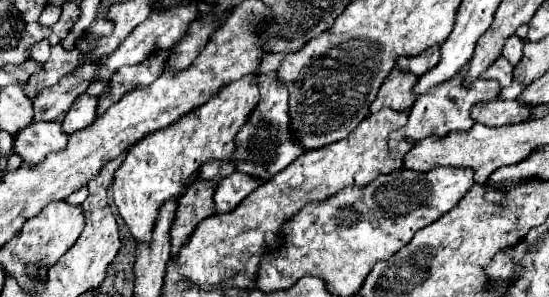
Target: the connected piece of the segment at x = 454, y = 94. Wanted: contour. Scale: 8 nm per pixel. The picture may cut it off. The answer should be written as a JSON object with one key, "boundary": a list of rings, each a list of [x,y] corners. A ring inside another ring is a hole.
{"boundary":[[[464,68],[462,72],[458,72],[458,76],[454,76],[454,80],[448,80],[446,84],[422,94],[416,98],[414,106],[410,108],[410,114],[408,114],[408,124],[394,130],[390,134],[390,148],[394,150],[402,140],[408,140],[408,142],[418,142],[426,136],[436,136],[436,138],[442,138],[442,136],[448,136],[450,132],[456,132],[456,130],[470,130],[474,126],[474,120],[470,118],[470,108],[472,104],[476,102],[486,102],[486,100],[494,100],[498,96],[498,82],[494,80],[474,80],[470,84],[464,84],[464,76],[466,76],[468,68]]]}

